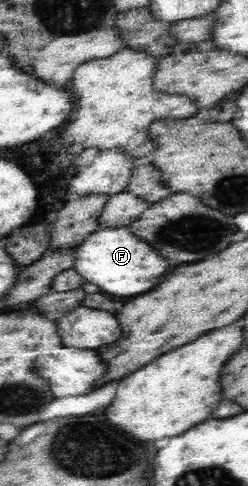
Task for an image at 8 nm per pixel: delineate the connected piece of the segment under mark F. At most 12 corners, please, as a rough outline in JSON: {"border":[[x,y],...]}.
{"border":[[128,226],[101,228],[73,267],[105,293],[135,297],[169,263]]}

